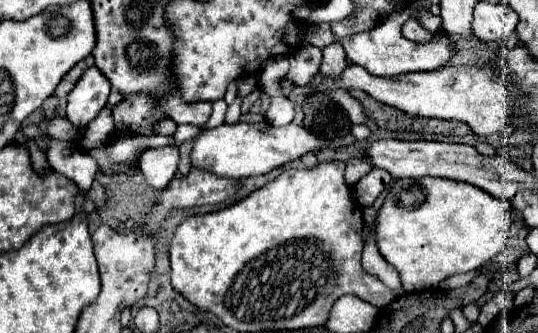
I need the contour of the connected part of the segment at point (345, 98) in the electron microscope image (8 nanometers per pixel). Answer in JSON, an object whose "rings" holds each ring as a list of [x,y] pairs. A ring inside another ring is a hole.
{"rings":[[[333,90],[333,92],[327,92],[335,102],[339,102],[341,104],[341,108],[349,114],[349,120],[353,122],[353,124],[367,124],[373,132],[375,130],[379,130],[375,124],[371,124],[371,122],[367,122],[367,118],[365,118],[365,114],[363,114],[363,108],[361,108],[361,104],[359,102],[355,102],[351,96],[349,96],[349,92],[345,92],[345,90]]]}

